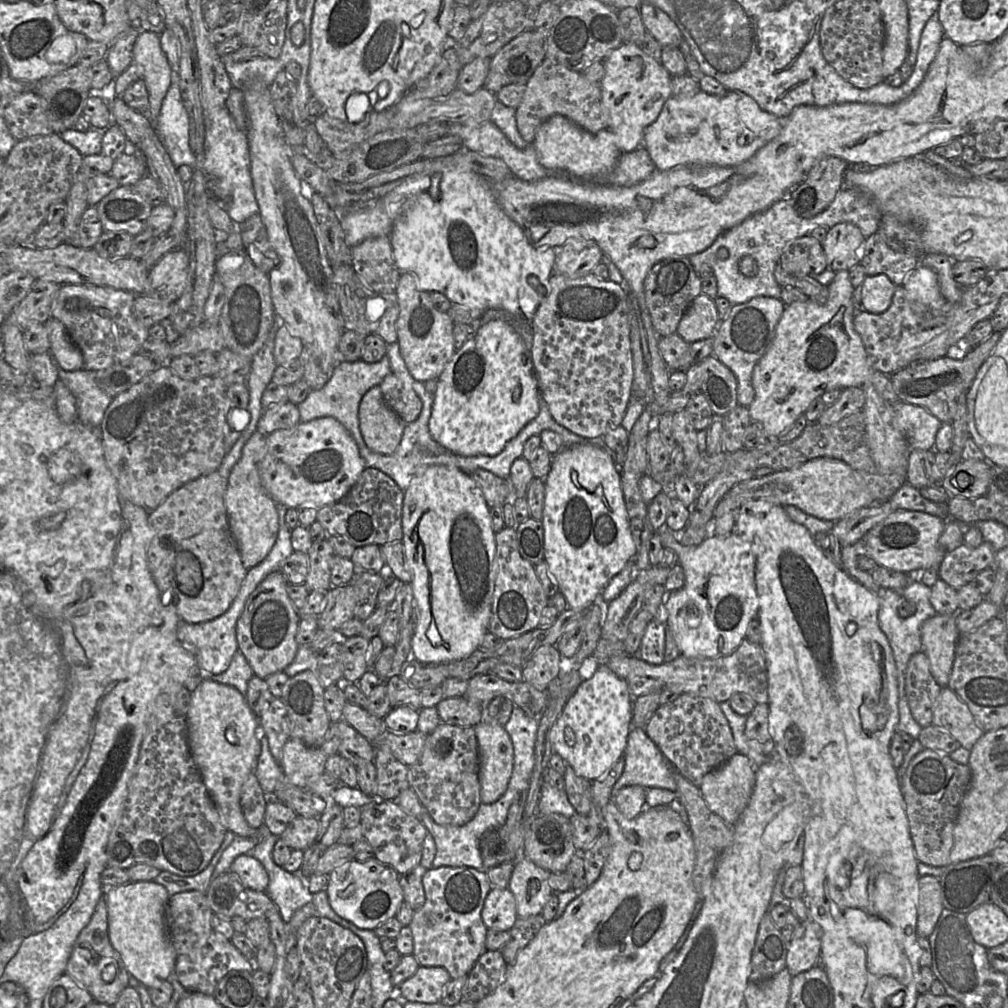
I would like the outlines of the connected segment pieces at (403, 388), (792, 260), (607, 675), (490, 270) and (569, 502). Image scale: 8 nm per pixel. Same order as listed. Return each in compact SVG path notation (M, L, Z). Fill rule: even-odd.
M394 373L387 374L379 384L383 399L405 423L415 421L421 410L422 402L410 384L404 383Z
M805 235L792 241L780 256L782 269L798 277L813 277L827 268L822 243Z
M599 664L593 675L583 680L567 700L550 731L553 752L560 755L575 773L594 781L607 774L623 757L632 728L634 700L626 682L605 664Z
M445 169L432 176L411 176L393 191L407 199L407 210L394 222L389 234L393 257L401 274L411 274L419 289L440 292L452 304L479 312L503 309L515 319L531 324L542 296L549 290L558 248L535 248L528 242L521 227L501 208L493 182L470 169ZM531 275L539 280L537 288L529 283Z
M565 445L553 455L551 469L544 483L544 561L568 607L577 612L585 612L599 600L610 580L636 555L636 544L628 521L620 471L608 446Z

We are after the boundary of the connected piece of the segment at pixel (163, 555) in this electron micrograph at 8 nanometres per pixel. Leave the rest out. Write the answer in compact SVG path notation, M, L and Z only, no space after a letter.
M216 470L208 475L201 476L186 482L181 487L170 493L158 507L156 507L154 510L148 511L148 525L151 530L151 539L147 547L147 559L150 573L159 590L162 603L164 605L172 605L175 608L181 621L187 623L210 621L225 613L235 599L247 573L247 569L242 564L240 552L228 525L227 512L225 507L225 492L228 482L227 480L228 479L220 476Z

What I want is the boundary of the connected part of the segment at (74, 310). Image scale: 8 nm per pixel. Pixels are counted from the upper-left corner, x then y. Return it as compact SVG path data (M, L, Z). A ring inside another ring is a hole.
M61 285L51 305L51 317L60 321L83 355L83 369L98 371L137 354L149 339L149 329L133 314L135 294L110 286Z

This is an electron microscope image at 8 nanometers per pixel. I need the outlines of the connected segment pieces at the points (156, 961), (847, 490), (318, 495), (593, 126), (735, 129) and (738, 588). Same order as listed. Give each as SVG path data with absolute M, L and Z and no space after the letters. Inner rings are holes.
M154 881L128 882L105 889L104 897L107 904L108 936L126 970L147 988L158 986L171 973L175 973L178 956L167 934L165 924L166 905L170 897L167 890Z
M817 457L798 467L774 471L763 477L753 477L734 485L717 503L713 519L731 512L736 520L738 508L752 500L794 505L809 515L835 522L873 504L873 497L861 476L844 461L829 457Z
M333 417L300 422L287 430L276 430L266 436L266 453L258 462L261 483L268 494L287 508L322 508L341 500L366 468L357 444L346 428Z
M545 58L525 86L526 90L515 109L515 116L517 129L529 144L533 142L540 125L554 114L567 117L591 133L597 133L610 126L610 116L602 101L600 84L588 80L582 72L570 70Z
M735 90L722 94L697 91L689 96L671 96L658 118L644 130L643 144L656 167L666 171L680 166L737 166L751 158L760 148L773 140L781 131L782 119L762 110L749 95Z
M666 523L655 531L659 535L660 541L664 548L671 548L678 558L677 563L682 567L684 571L684 585L682 588L669 592L664 599L664 607L661 611L661 615L657 615L656 620L660 620L665 625L665 630L668 629L676 642L676 645L680 651L680 654L689 658L717 658L732 654L740 645L742 640L746 638L746 632L749 622L758 614L759 611L759 598L756 591L755 584L755 568L756 568L756 556L752 551L751 544L742 540L736 533L732 533L729 536L722 537L713 535L706 538L702 543L698 545L682 545L674 537L673 530L668 528ZM690 606L695 606L699 611L699 616L688 616L688 610Z

